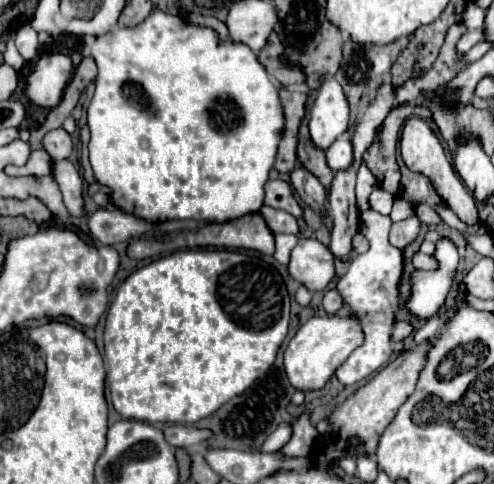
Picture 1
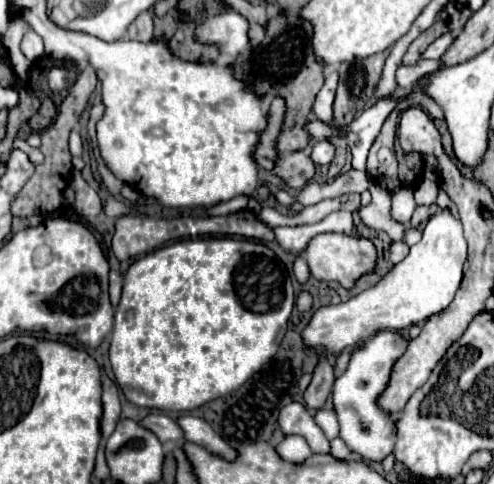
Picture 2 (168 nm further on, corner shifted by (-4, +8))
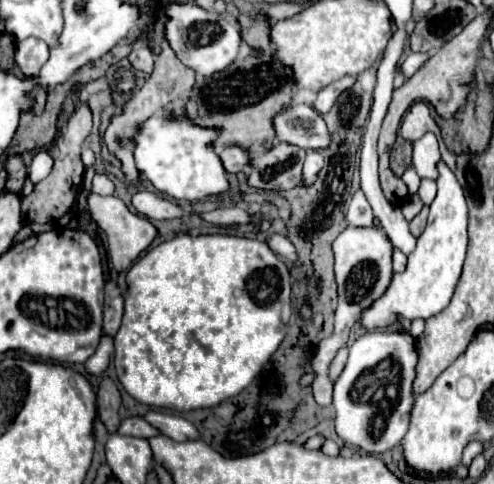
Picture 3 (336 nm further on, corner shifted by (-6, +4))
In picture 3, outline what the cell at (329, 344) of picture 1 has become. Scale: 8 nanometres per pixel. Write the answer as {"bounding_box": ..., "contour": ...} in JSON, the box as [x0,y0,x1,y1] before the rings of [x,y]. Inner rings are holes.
{"bounding_box":[361,160,467,330],"contour":[[[439,160],[437,170],[437,196],[429,206],[427,226],[417,238],[417,248],[409,254],[407,270],[395,274],[387,292],[363,312],[361,326],[365,326],[367,330],[389,328],[391,324],[395,324],[395,314],[403,314],[409,320],[427,320],[429,316],[439,314],[451,302],[467,250],[467,202],[461,184],[443,160]]]}

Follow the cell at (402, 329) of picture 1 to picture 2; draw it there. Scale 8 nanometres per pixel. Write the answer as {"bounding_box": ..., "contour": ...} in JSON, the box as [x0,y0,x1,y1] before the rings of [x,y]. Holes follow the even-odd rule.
{"bounding_box":[333,330,407,462],"contour":[[[381,330],[353,352],[349,368],[335,380],[333,404],[341,426],[339,436],[357,456],[361,456],[367,462],[381,462],[385,456],[393,452],[397,440],[395,424],[391,416],[381,412],[381,408],[377,406],[377,396],[381,394],[381,390],[389,380],[391,366],[405,352],[405,348],[407,348],[407,340],[403,340],[397,332]]]}

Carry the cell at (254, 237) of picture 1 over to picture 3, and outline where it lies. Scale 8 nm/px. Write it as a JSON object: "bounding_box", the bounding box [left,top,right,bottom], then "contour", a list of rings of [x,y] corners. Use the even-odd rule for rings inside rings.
{"bounding_box":[87,192,157,272],"contour":[[[89,192],[87,194],[87,210],[89,210],[91,218],[99,224],[99,228],[107,234],[109,259],[117,272],[127,270],[137,260],[137,256],[143,250],[147,250],[147,246],[157,236],[157,228],[149,220],[139,218],[137,214],[129,212],[129,208],[123,204],[123,200],[119,200],[115,196],[99,196],[99,194]]]}

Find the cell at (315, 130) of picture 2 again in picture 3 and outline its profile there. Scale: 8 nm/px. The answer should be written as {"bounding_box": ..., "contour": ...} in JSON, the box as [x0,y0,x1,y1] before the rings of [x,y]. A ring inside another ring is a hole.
{"bounding_box":[273,104,331,150],"contour":[[[289,104],[273,120],[275,138],[305,150],[327,148],[331,142],[325,120],[307,104]]]}

